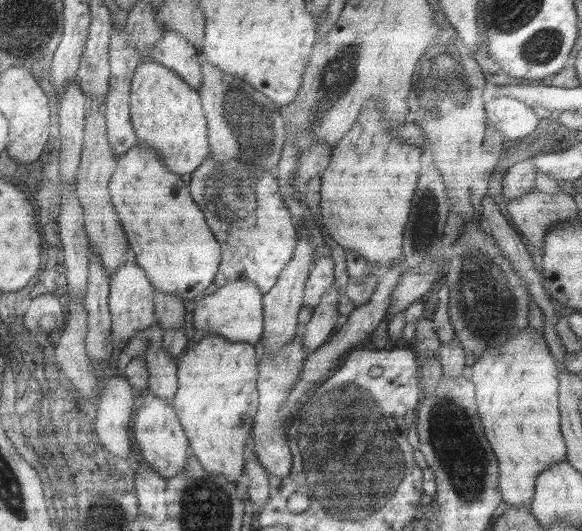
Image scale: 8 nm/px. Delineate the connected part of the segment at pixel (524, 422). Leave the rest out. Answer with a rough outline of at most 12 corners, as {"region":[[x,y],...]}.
{"region":[[527,327],[471,370],[501,500],[566,460],[558,383]]}

